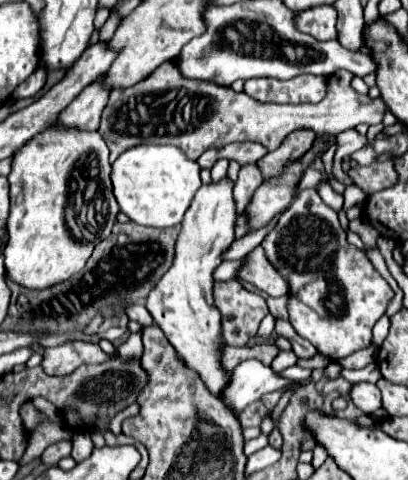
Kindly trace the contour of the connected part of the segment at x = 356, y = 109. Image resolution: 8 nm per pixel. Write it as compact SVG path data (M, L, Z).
M170 61L154 71L150 79L144 79L128 89L110 91L98 133L110 149L110 163L114 163L124 151L142 143L168 143L182 147L182 151L186 151L186 155L194 161L208 149L224 147L236 141L258 141L266 149L274 151L282 145L286 135L296 129L310 129L316 135L338 135L360 123L382 123L386 111L382 99L358 95L350 87L350 81L352 75L348 71L338 71L338 75L330 77L328 95L322 103L272 105L258 103L244 91L234 93L230 87L218 87L216 83L194 83L190 79L182 79L182 75L178 75L178 67Z

